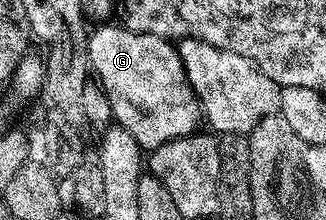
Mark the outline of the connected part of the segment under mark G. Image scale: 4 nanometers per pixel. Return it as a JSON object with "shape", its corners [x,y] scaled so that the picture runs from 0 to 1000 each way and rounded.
{"shape":[[[331,109],[325,123],[304,123],[304,132],[276,155],[267,177],[267,268],[276,295],[276,309],[285,318],[288,345],[291,332],[298,345],[301,382],[313,386],[319,423],[328,427],[328,459],[340,473],[340,523],[344,536],[371,573],[383,577],[383,595],[396,595],[396,614],[408,614],[408,632],[420,632],[426,673],[442,686],[460,686],[494,668],[506,655],[509,641],[528,641],[546,623],[583,623],[589,605],[601,600],[617,568],[617,500],[610,486],[610,455],[598,445],[598,418],[586,409],[586,382],[574,355],[574,327],[567,305],[555,286],[549,264],[549,227],[534,200],[509,168],[485,168],[466,150],[411,150],[396,141],[383,123],[368,123],[362,109],[340,114]]]}

